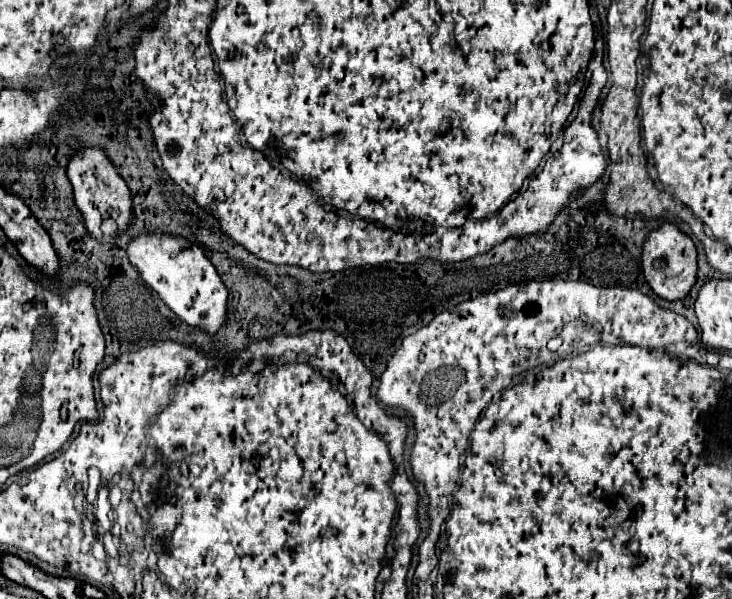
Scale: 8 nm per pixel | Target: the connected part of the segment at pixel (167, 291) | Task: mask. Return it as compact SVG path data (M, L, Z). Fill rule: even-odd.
M142 234L128 246L128 258L140 270L144 282L158 292L170 310L192 328L216 336L228 318L228 290L206 254L184 238L166 234Z

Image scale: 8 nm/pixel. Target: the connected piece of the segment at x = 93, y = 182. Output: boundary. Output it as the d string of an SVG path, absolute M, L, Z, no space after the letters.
M82 148L82 154L76 154L68 164L68 178L74 188L76 206L82 212L86 230L92 240L104 242L102 234L102 222L106 218L112 218L118 224L120 232L128 232L134 222L134 208L132 208L132 194L126 186L126 182L120 178L116 168L106 158L104 150L100 148Z

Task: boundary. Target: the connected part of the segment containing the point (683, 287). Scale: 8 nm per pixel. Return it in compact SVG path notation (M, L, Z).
M664 224L658 230L648 234L644 242L642 260L644 260L646 282L664 300L682 300L696 284L698 266L696 266L694 242L686 234L682 234L674 224Z

